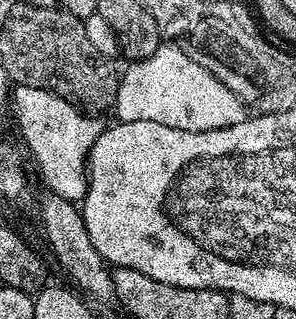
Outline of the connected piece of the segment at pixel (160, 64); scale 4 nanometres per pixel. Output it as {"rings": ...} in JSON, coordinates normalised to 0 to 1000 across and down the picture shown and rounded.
{"rings":[[[544,135],[500,188],[453,191],[429,210],[402,245],[385,326],[405,379],[503,379],[679,417],[777,398],[831,364],[831,332],[811,304],[696,210],[652,204],[649,176],[605,138]]]}

